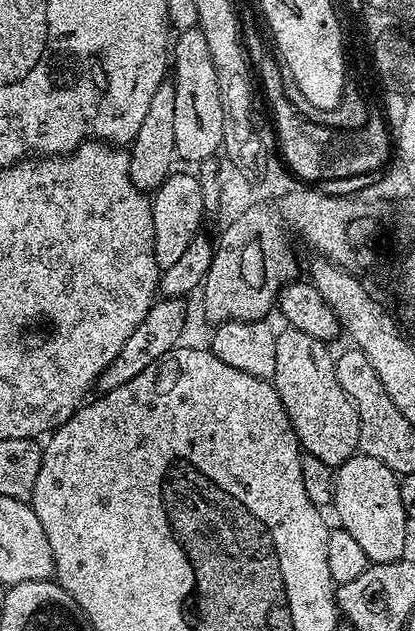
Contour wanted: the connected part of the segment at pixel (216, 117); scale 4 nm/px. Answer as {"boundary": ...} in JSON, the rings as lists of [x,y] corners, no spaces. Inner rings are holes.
{"boundary":[[[199,27],[176,33],[174,44],[170,49],[170,77],[176,82],[174,87],[174,139],[176,155],[181,162],[199,163],[217,156],[221,152],[224,140],[224,112],[222,111],[222,95],[218,87],[218,75],[214,71],[214,59],[210,59],[210,46],[206,43],[206,35],[202,35]]]}

